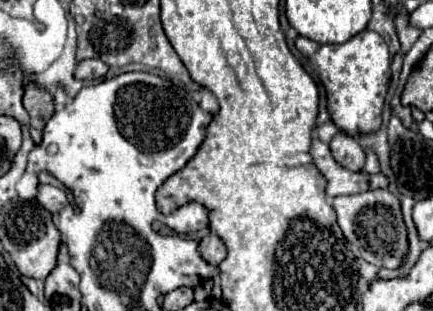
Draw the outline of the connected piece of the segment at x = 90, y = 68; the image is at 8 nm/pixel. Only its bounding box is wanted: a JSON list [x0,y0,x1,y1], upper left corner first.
[76,59,108,79]

